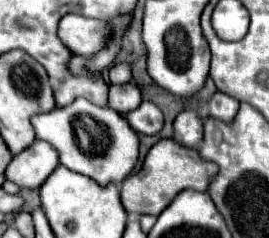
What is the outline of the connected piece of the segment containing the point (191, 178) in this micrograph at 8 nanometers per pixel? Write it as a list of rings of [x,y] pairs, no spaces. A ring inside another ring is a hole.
[[[162,139],[158,141],[146,155],[144,165],[138,173],[132,173],[130,177],[124,179],[120,187],[120,199],[126,209],[126,213],[140,213],[140,215],[158,215],[166,205],[174,199],[176,193],[184,189],[194,189],[194,191],[206,191],[206,185],[210,177],[214,175],[214,167],[198,157],[198,153],[192,149],[186,149],[172,139]]]

